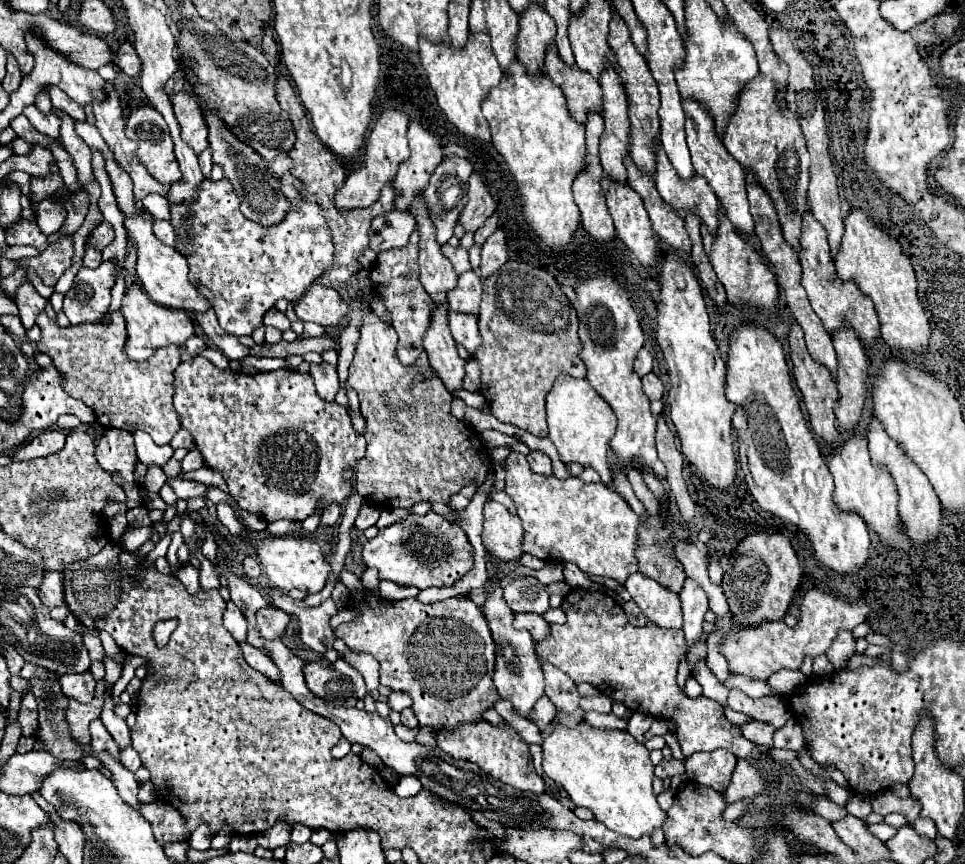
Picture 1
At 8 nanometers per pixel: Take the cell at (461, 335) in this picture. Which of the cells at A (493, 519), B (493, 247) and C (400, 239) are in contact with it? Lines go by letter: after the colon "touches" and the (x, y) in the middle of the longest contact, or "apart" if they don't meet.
A: apart
B: apart
C: apart

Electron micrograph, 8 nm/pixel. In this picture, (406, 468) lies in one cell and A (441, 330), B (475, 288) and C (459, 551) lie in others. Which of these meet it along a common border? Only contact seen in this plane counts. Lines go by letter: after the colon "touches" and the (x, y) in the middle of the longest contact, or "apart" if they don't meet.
A: touches (444, 384)
B: apart
C: touches (441, 515)

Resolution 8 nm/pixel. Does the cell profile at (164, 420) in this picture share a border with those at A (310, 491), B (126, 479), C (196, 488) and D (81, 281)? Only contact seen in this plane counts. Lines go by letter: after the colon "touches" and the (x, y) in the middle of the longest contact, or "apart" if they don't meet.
A: touches (173, 394)
B: touches (119, 429)
C: apart
D: touches (89, 322)

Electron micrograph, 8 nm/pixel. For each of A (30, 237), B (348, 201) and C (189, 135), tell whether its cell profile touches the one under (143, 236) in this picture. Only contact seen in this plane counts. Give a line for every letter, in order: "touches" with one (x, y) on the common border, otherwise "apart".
A: apart
B: apart
C: apart

